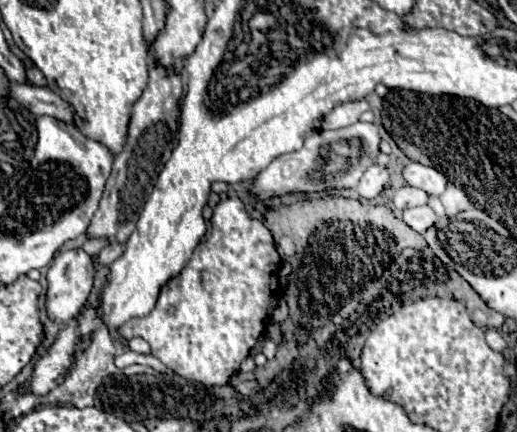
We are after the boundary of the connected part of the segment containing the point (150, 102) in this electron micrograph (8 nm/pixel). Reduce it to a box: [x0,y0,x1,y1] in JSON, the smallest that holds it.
[88,64,184,242]

